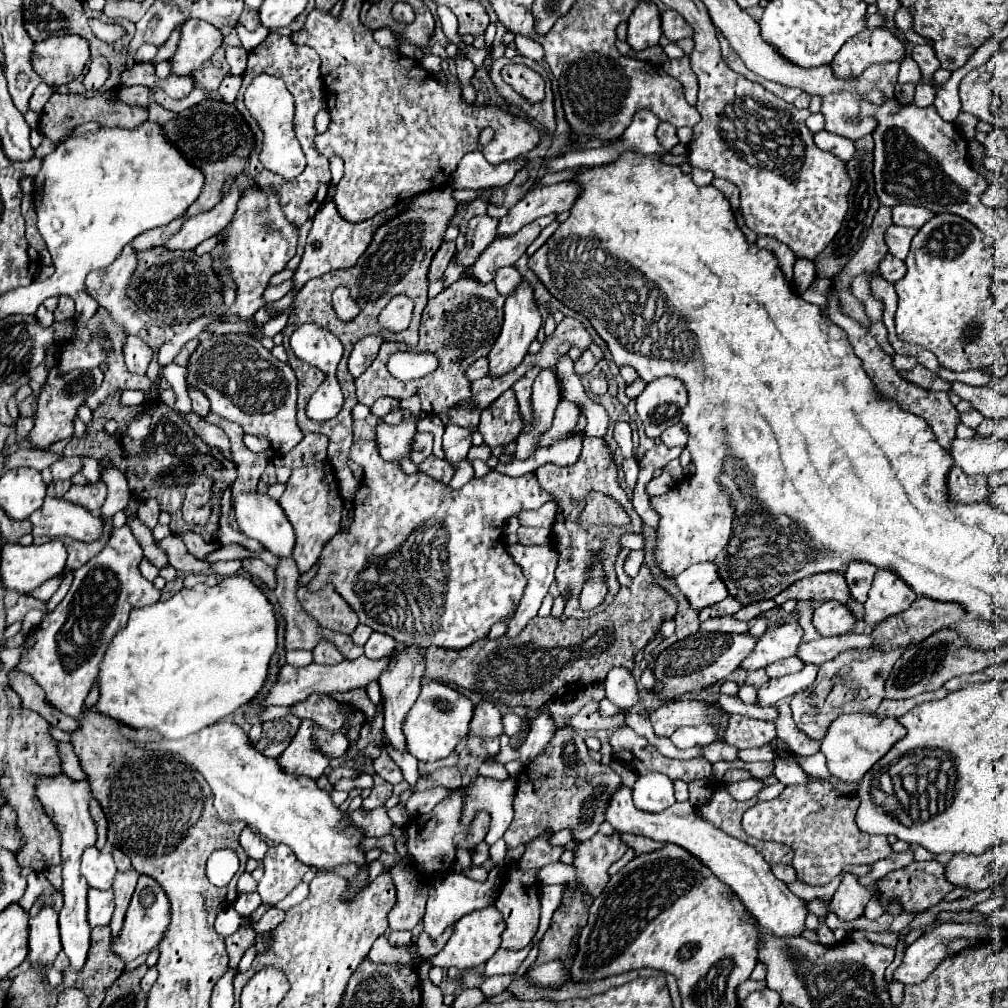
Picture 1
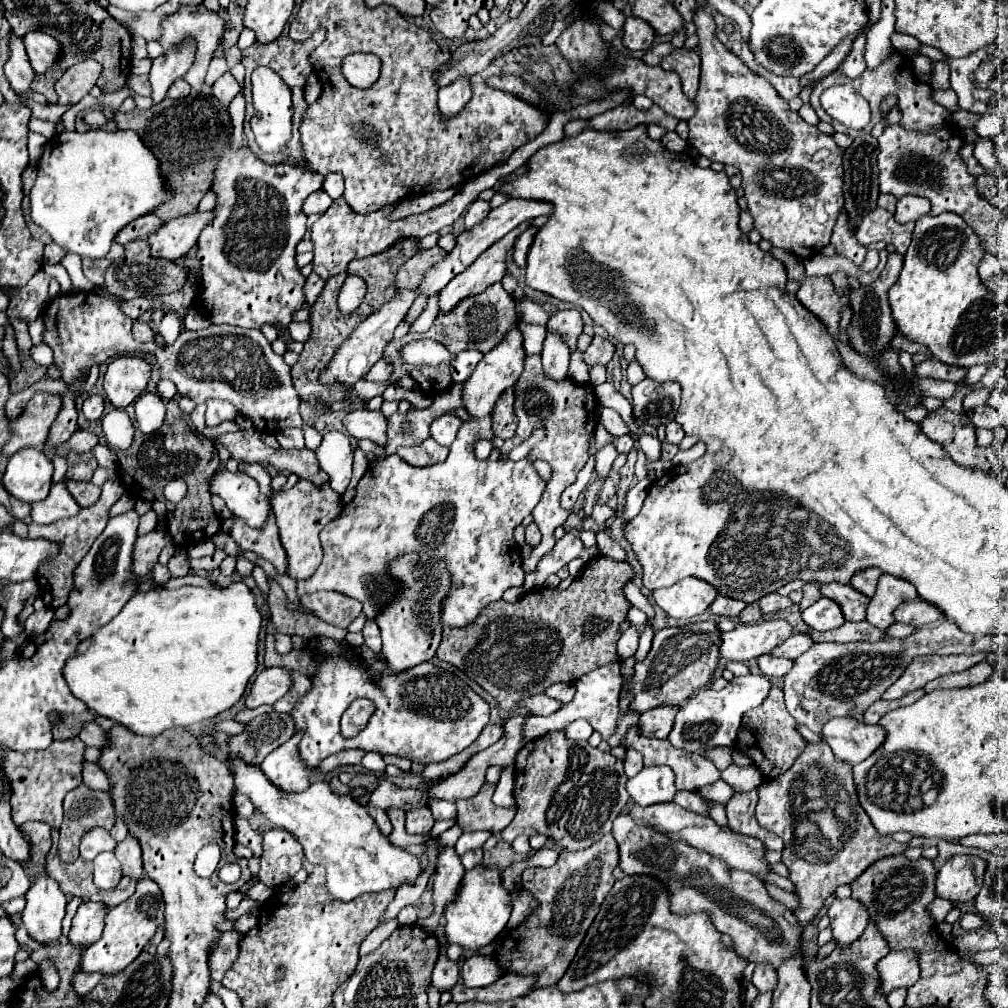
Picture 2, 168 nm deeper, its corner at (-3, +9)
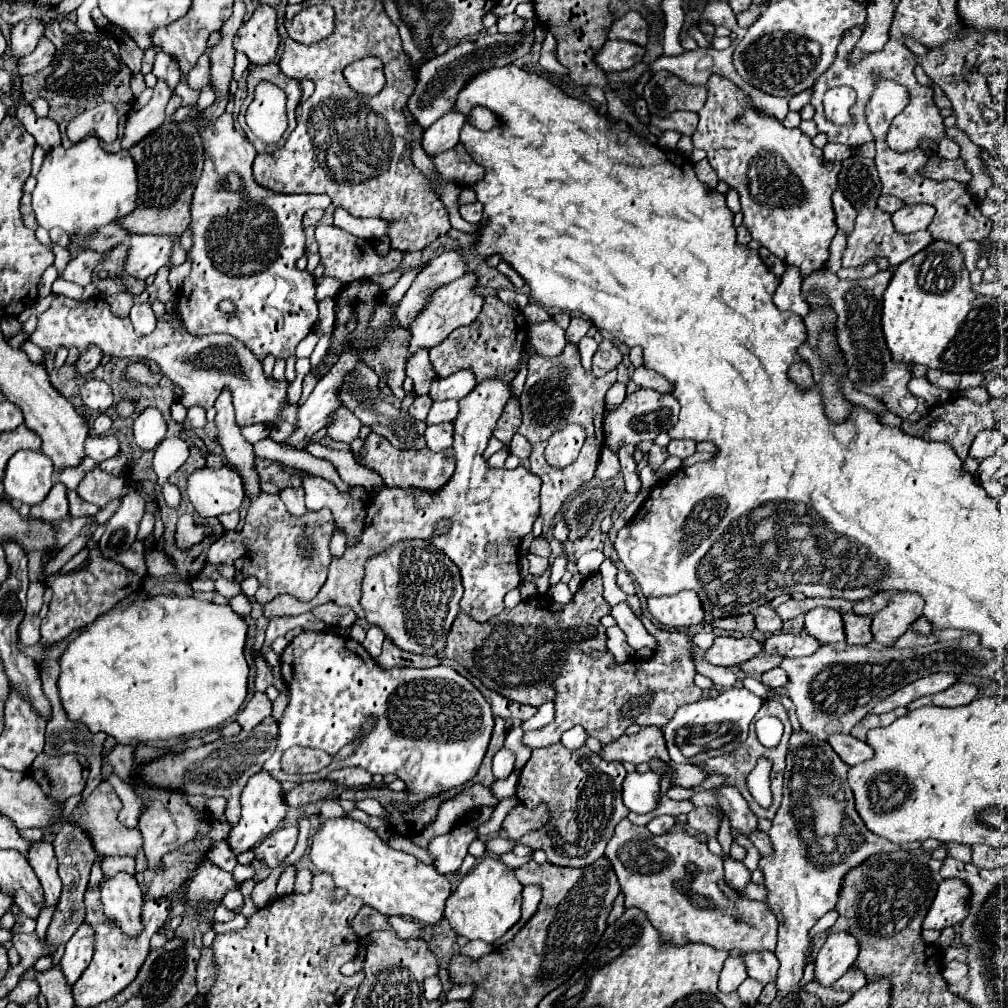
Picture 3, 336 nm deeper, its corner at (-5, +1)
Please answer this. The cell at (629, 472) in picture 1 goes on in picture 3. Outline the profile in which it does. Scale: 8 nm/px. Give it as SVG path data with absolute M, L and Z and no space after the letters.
M604 447L601 450L598 465L595 471L595 477L606 481L616 477L620 471L620 463L617 455L609 448Z

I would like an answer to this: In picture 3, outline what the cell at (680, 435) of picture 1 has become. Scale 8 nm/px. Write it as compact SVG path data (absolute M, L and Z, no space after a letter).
M671 440L667 450L669 450L671 456L677 456L677 458L683 460L683 458L687 458L695 452L695 442L691 442L691 440Z

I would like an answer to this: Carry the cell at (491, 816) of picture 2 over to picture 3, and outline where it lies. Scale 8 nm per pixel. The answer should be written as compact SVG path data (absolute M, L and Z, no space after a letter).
M523 804L513 808L501 824L501 834L511 842L517 842L519 836L529 832L529 828L539 828L541 822L547 822L547 808L539 806L537 810L527 810Z

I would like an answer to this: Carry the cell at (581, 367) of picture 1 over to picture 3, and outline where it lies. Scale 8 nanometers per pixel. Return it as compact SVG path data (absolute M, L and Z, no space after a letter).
M603 340L593 356L593 374L595 376L603 376L607 374L609 370L613 370L619 362L621 362L623 354L619 352L619 348L611 342L611 340Z

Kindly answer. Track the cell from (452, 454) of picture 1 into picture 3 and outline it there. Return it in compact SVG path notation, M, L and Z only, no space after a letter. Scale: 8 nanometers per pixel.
M441 422L427 426L425 430L427 448L433 452L443 452L453 446L453 422Z

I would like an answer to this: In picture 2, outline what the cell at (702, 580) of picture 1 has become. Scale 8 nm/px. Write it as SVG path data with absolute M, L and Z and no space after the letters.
M683 578L669 588L661 588L653 592L653 600L661 610L665 610L671 618L693 618L709 608L715 600L717 590L699 580L699 578Z

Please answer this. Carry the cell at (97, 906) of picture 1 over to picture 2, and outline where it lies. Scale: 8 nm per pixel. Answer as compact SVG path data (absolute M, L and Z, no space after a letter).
M83 902L73 918L69 942L77 948L89 948L101 938L107 906L103 902Z

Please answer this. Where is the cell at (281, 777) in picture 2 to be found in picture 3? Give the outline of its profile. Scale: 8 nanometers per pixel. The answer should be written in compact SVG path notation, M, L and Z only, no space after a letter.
M261 770L255 776L249 778L249 782L247 782L243 794L241 794L241 808L243 808L241 820L229 834L229 844L231 844L231 850L235 854L251 850L255 844L259 844L259 840L267 838L279 826L279 822L285 818L289 804L285 802L281 782L277 778L273 778L269 772Z

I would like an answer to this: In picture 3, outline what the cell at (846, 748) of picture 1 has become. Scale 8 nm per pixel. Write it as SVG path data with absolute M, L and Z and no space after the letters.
M833 734L827 738L827 742L847 766L857 766L859 762L871 760L875 754L867 742L857 740L851 734Z

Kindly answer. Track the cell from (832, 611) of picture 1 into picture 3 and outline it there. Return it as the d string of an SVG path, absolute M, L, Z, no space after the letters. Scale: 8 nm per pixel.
M813 608L805 614L805 632L821 644L839 644L845 640L841 614L833 608Z

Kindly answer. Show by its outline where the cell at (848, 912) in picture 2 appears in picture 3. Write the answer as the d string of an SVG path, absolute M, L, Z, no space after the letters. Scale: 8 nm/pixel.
M831 932L815 960L815 980L831 986L859 956L859 940L849 932Z

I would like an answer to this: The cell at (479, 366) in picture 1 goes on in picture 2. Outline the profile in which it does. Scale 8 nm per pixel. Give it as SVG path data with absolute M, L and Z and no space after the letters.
M465 350L465 352L459 352L457 356L451 356L449 364L453 364L453 384L465 382L481 358L483 354L477 350Z

